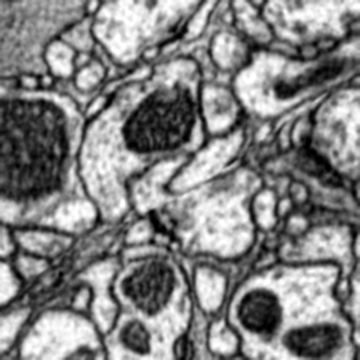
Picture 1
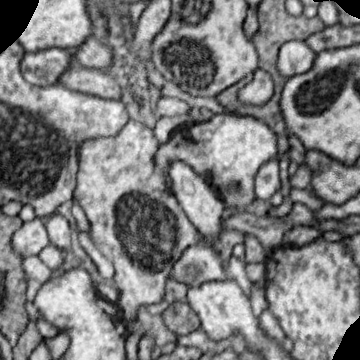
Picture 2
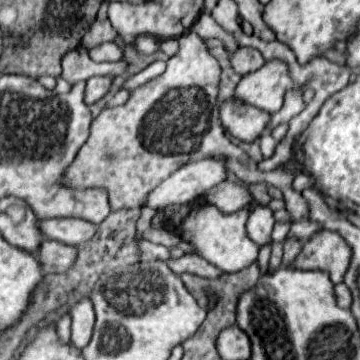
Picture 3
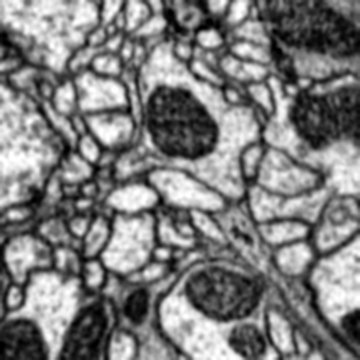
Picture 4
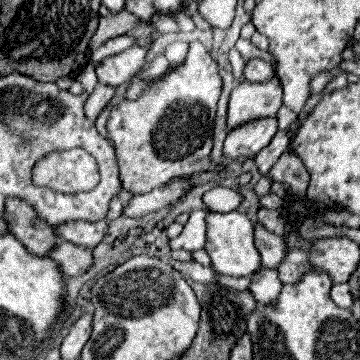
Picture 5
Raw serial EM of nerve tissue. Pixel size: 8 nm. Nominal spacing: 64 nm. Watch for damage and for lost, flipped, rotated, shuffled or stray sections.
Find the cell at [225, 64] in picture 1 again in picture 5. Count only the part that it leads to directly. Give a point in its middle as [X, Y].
[257, 71]

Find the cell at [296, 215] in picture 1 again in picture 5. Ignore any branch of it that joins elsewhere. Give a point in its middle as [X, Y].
[296, 267]

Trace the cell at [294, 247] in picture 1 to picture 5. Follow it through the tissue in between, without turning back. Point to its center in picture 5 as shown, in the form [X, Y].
[341, 257]

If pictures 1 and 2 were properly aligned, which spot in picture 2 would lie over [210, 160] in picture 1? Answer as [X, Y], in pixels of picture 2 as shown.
[202, 221]

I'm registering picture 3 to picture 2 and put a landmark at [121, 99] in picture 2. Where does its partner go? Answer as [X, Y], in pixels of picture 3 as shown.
[92, 227]

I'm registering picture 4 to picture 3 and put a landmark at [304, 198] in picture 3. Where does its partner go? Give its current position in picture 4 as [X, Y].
[55, 198]

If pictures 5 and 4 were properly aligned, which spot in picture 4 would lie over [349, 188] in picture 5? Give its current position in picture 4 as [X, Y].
[8, 191]

